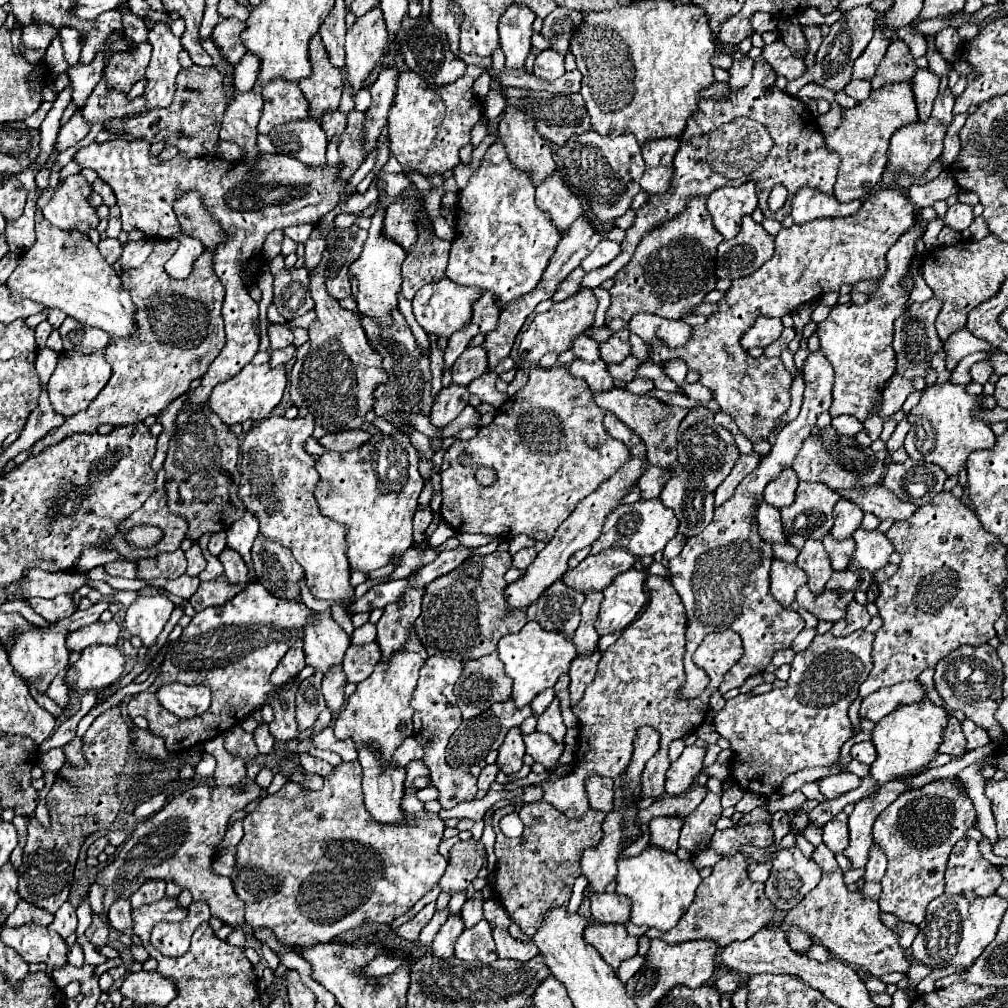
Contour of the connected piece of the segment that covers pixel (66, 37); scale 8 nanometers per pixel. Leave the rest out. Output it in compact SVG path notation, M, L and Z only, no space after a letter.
M63 26L59 28L61 40L63 40L63 52L65 52L65 60L69 64L69 68L79 64L79 54L81 54L81 34L77 28L69 28Z

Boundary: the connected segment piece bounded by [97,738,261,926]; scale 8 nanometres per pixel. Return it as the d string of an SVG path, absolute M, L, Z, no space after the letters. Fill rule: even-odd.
M211 738L209 742L203 742L203 748L217 760L217 786L199 784L191 790L185 790L183 794L177 794L155 816L139 822L125 844L117 848L117 854L109 862L99 866L97 884L105 888L105 912L117 898L129 898L133 892L139 890L139 886L143 886L143 882L149 882L149 878L161 878L165 882L181 886L181 890L189 890L195 902L207 902L211 916L219 918L223 924L245 924L245 902L241 902L241 898L235 894L231 878L213 874L211 864L217 846L225 836L229 816L245 808L253 798L259 798L261 788L255 782L245 780L245 762L237 756L231 756L225 750L221 738Z

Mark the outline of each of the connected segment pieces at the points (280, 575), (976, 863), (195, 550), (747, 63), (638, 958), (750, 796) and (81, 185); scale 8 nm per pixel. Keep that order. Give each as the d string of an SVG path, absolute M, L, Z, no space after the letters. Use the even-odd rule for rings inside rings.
M257 536L251 556L261 586L277 598L301 602L301 580L305 574L287 548Z
M963 838L955 844L951 856L949 856L949 864L945 870L945 892L947 894L961 894L963 898L969 898L969 902L973 898L987 898L989 894L995 894L995 890L999 888L999 884L1003 882L1001 876L1001 868L987 862L981 852L979 852L979 842L971 840L971 838Z
M195 544L191 550L185 552L185 556L187 556L187 562L189 562L185 574L187 574L187 576L199 576L199 572L205 570L205 558L203 558L201 548Z
M743 56L741 60L735 60L733 66L729 68L731 78L729 78L729 88L731 90L741 90L743 86L749 84L751 76L753 76L753 60L749 56Z
M635 954L633 958L629 958L629 960L625 960L625 962L621 962L621 966L615 970L617 972L617 976L619 976L619 980L625 984L641 966L643 966L643 962L645 962L645 958L647 956L641 956L641 954Z
M745 792L745 796L735 804L735 812L751 812L753 808L761 806L765 802L765 796L759 796L759 794L753 794L753 792Z
M69 176L41 212L49 224L61 230L77 230L87 236L89 230L99 224L95 210L87 204L89 194L91 188L83 176Z

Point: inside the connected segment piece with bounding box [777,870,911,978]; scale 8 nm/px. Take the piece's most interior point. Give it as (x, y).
(849, 926)

